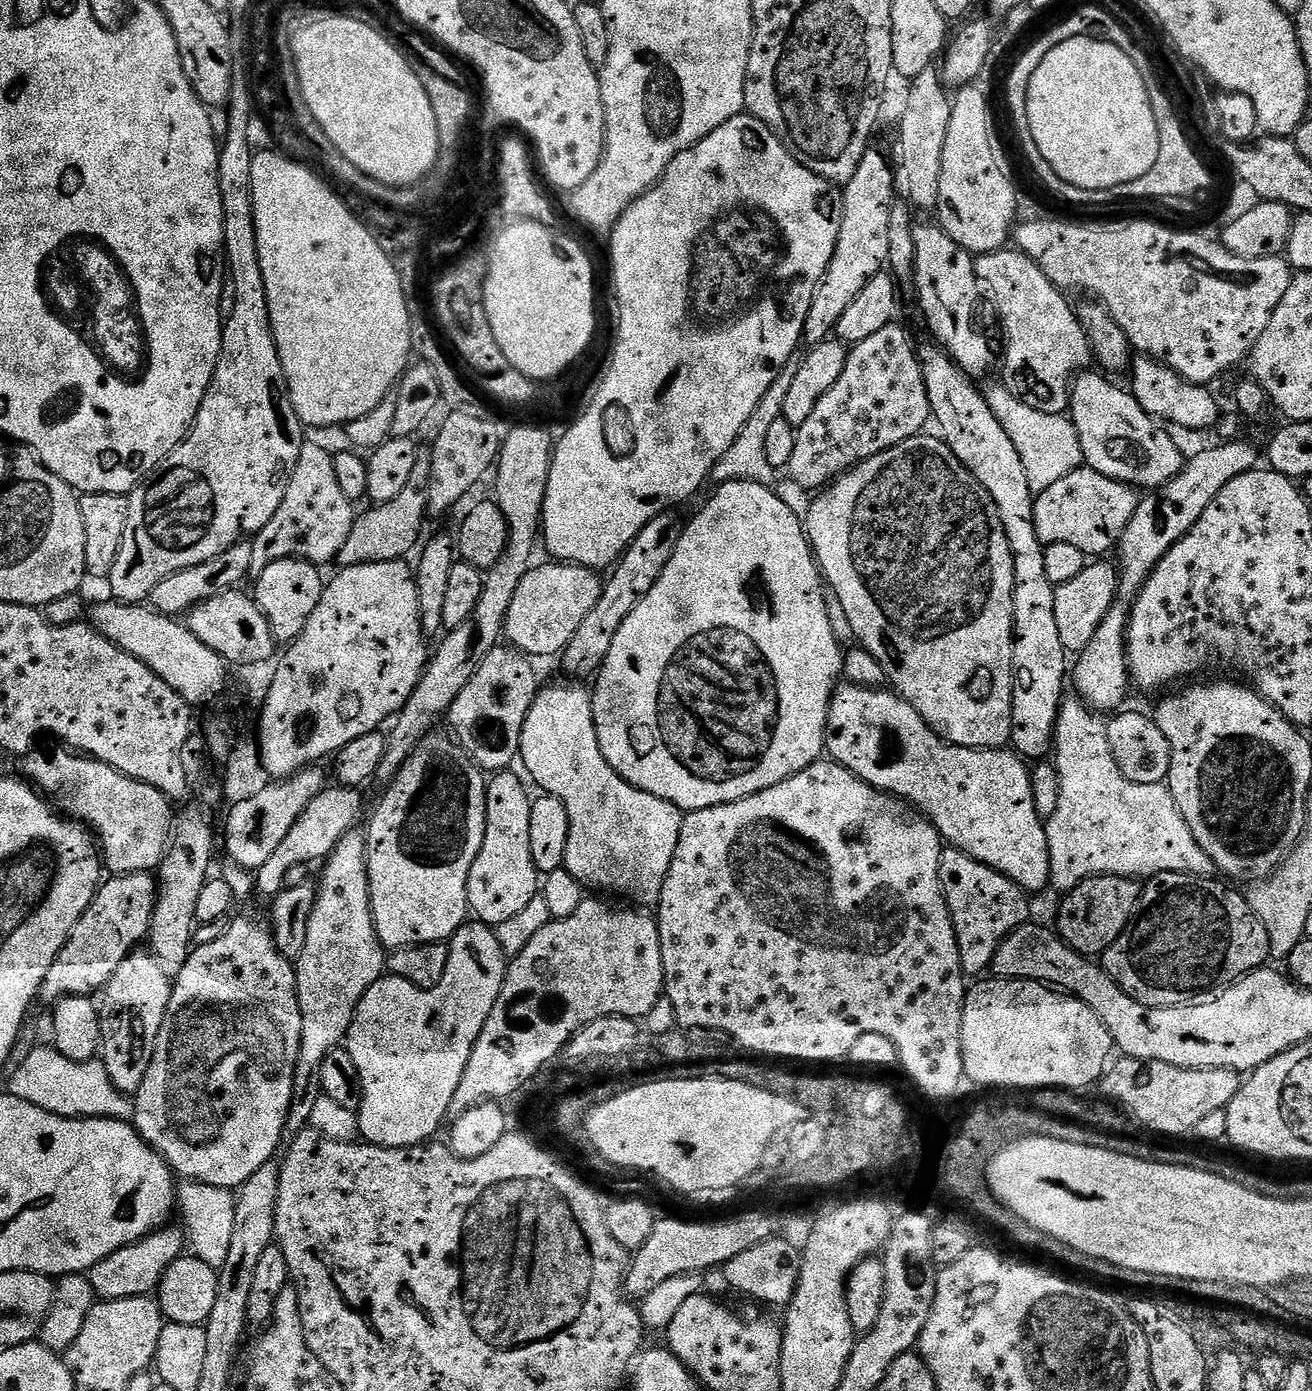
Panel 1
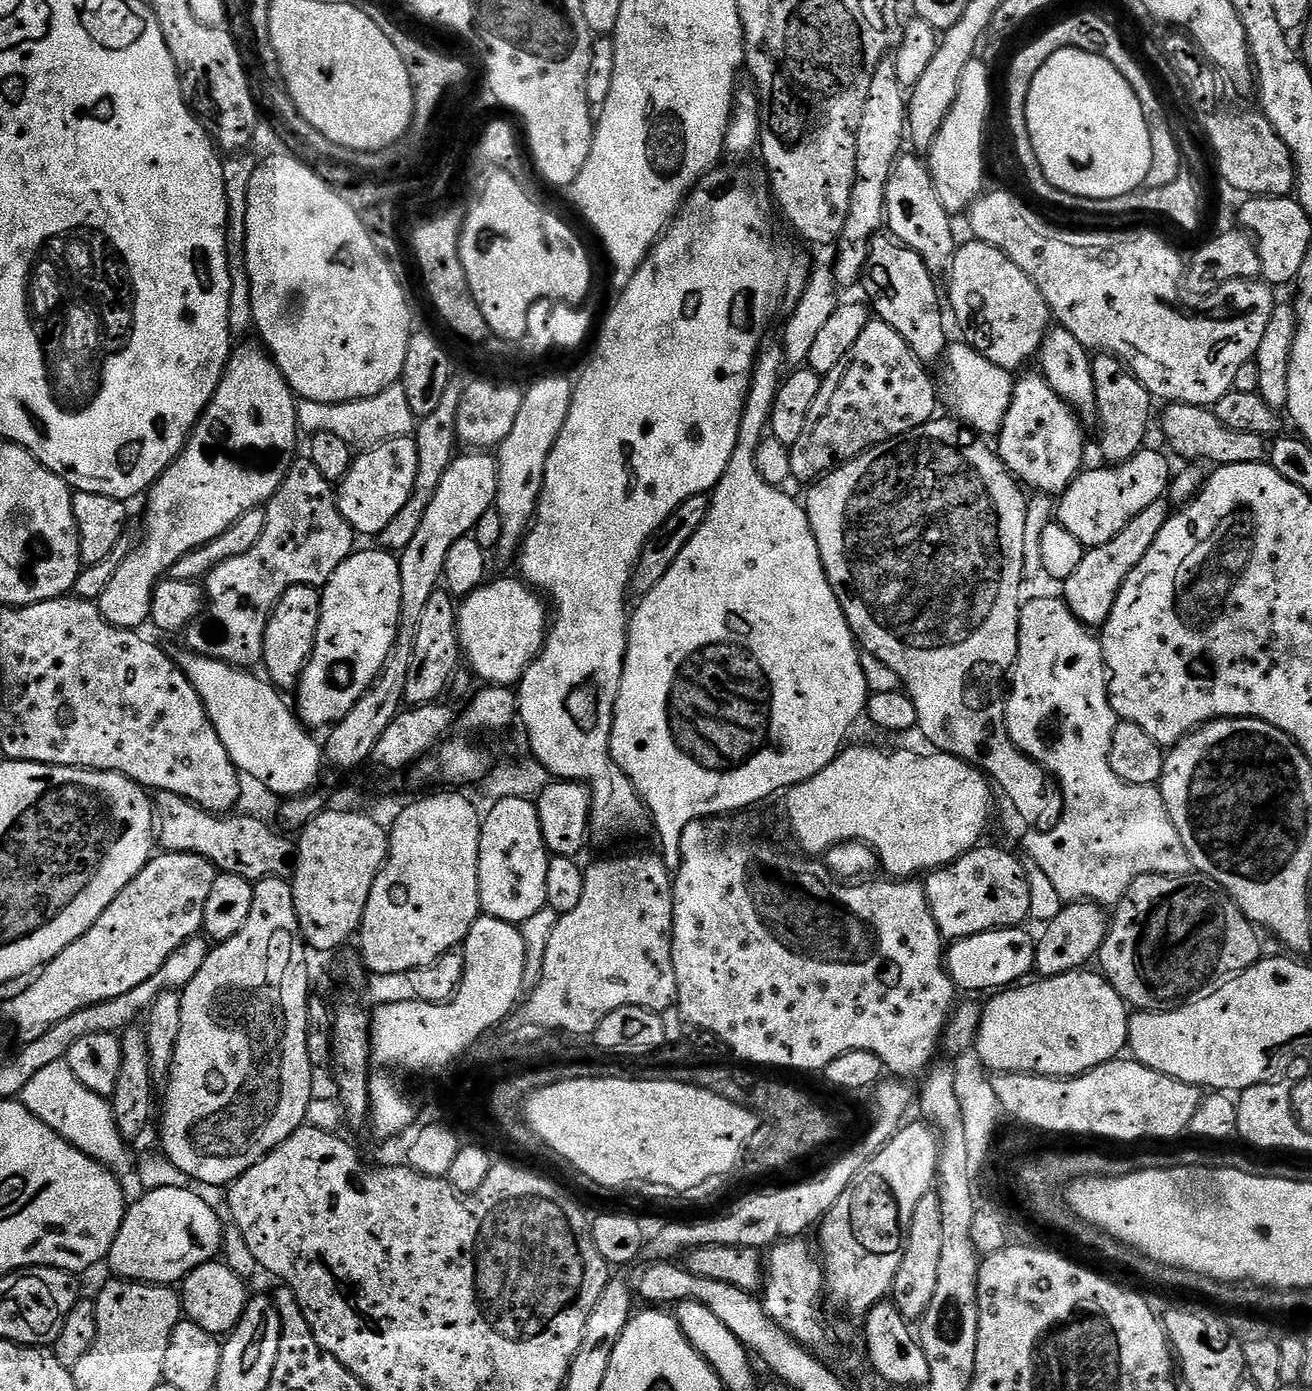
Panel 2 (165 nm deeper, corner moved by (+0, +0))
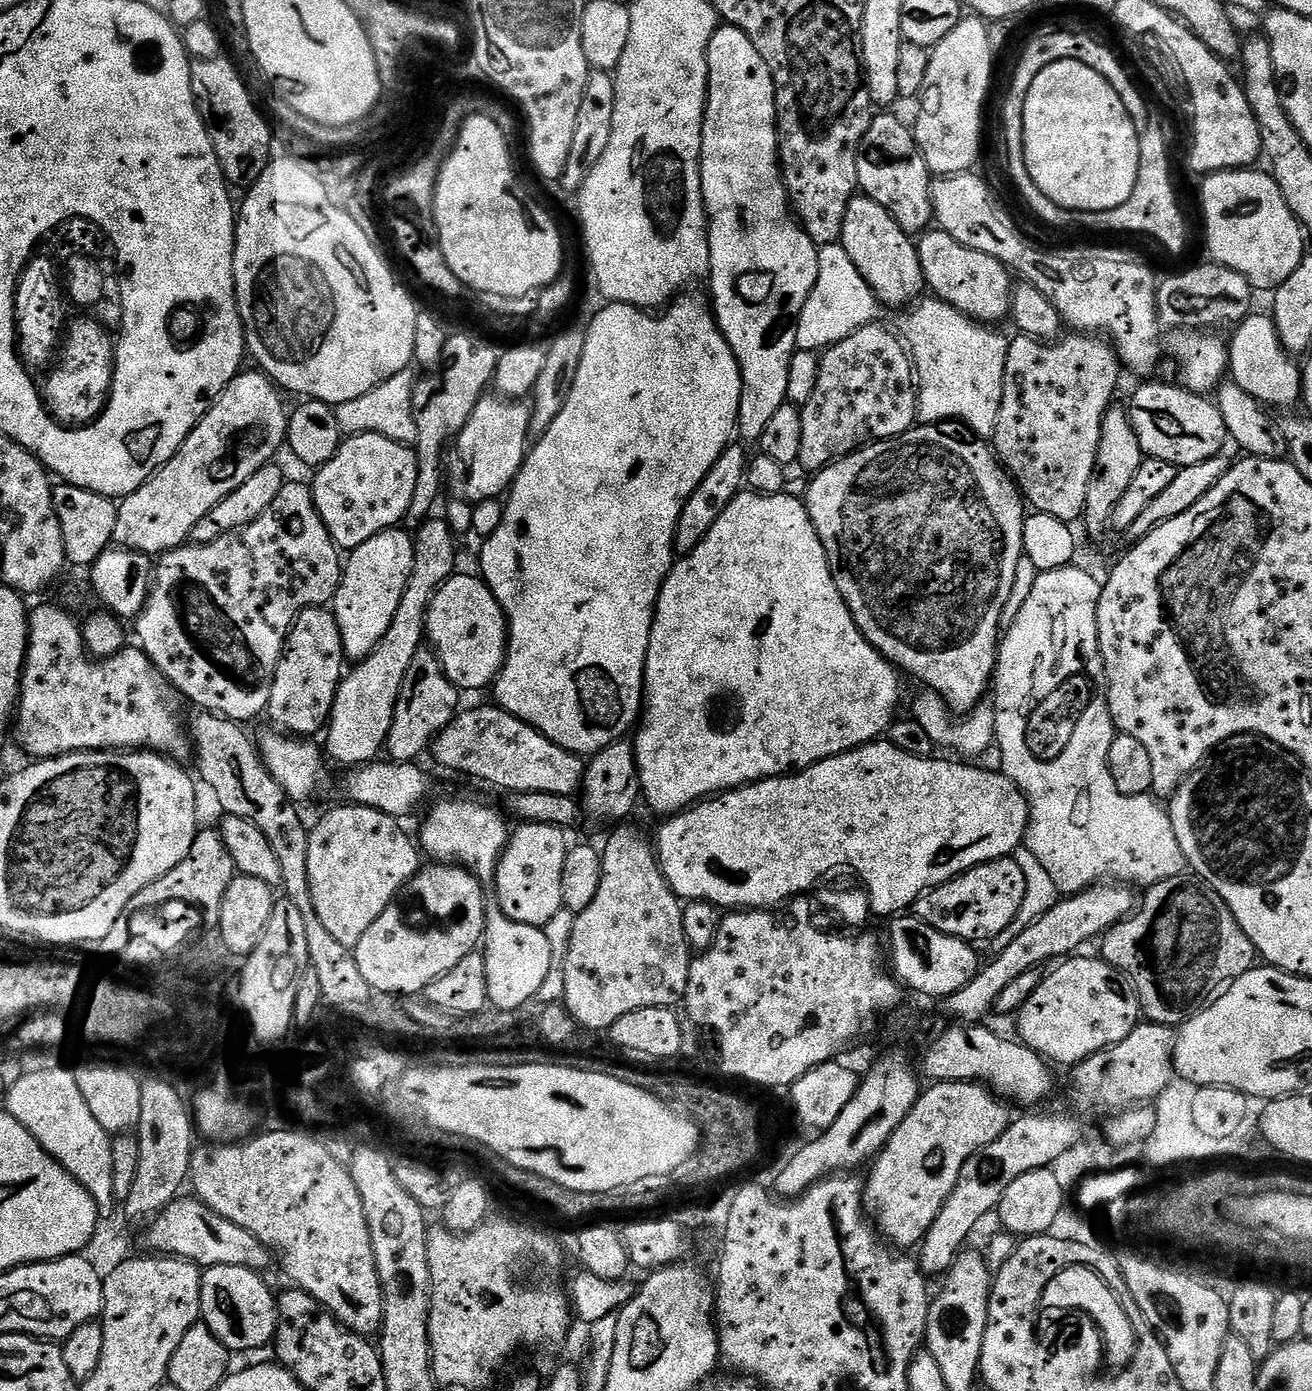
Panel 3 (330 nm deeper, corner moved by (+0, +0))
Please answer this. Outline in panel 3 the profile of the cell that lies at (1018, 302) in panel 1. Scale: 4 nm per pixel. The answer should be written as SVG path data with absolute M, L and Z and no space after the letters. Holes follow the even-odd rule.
M939 230L923 233L916 249L922 262L925 285L936 291L933 292L935 299L945 300L962 315L981 322L996 322L992 320L1000 320L1003 316L1005 319L1011 313L1014 280L998 258L982 254L982 250L970 250L962 246L962 242L950 238L950 234Z

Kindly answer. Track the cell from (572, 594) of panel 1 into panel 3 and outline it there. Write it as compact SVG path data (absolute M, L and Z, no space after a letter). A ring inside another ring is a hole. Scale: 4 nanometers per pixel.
M454 574L440 587L438 594L428 607L427 639L444 667L444 676L460 689L461 693L476 692L493 683L504 667L504 658L508 655L508 618L504 615L498 598L488 589L488 584L479 575L460 576Z

